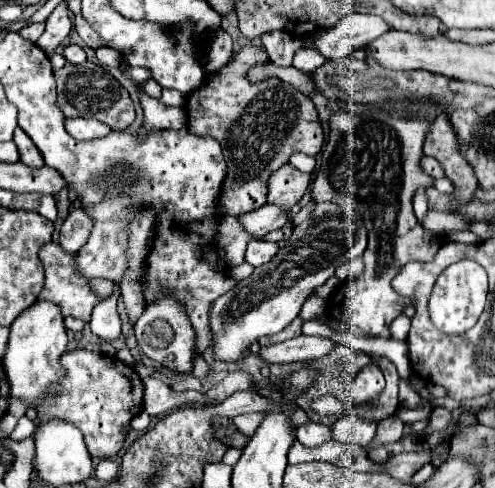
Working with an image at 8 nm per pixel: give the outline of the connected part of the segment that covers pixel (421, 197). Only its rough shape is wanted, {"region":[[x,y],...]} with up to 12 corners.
{"region":[[417,191],[413,199],[413,209],[423,223],[429,207],[427,193]]}

